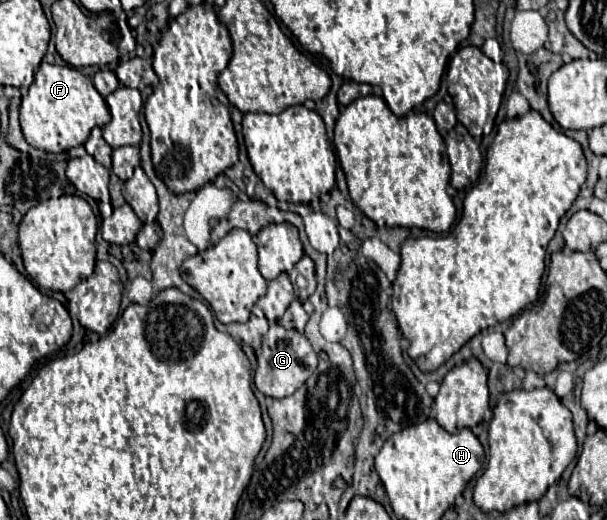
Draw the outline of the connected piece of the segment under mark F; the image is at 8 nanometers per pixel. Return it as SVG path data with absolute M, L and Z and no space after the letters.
M42 62L20 106L20 126L26 142L36 150L52 154L84 144L94 126L104 126L108 122L110 110L106 100L96 92L88 76L70 66L52 66Z

